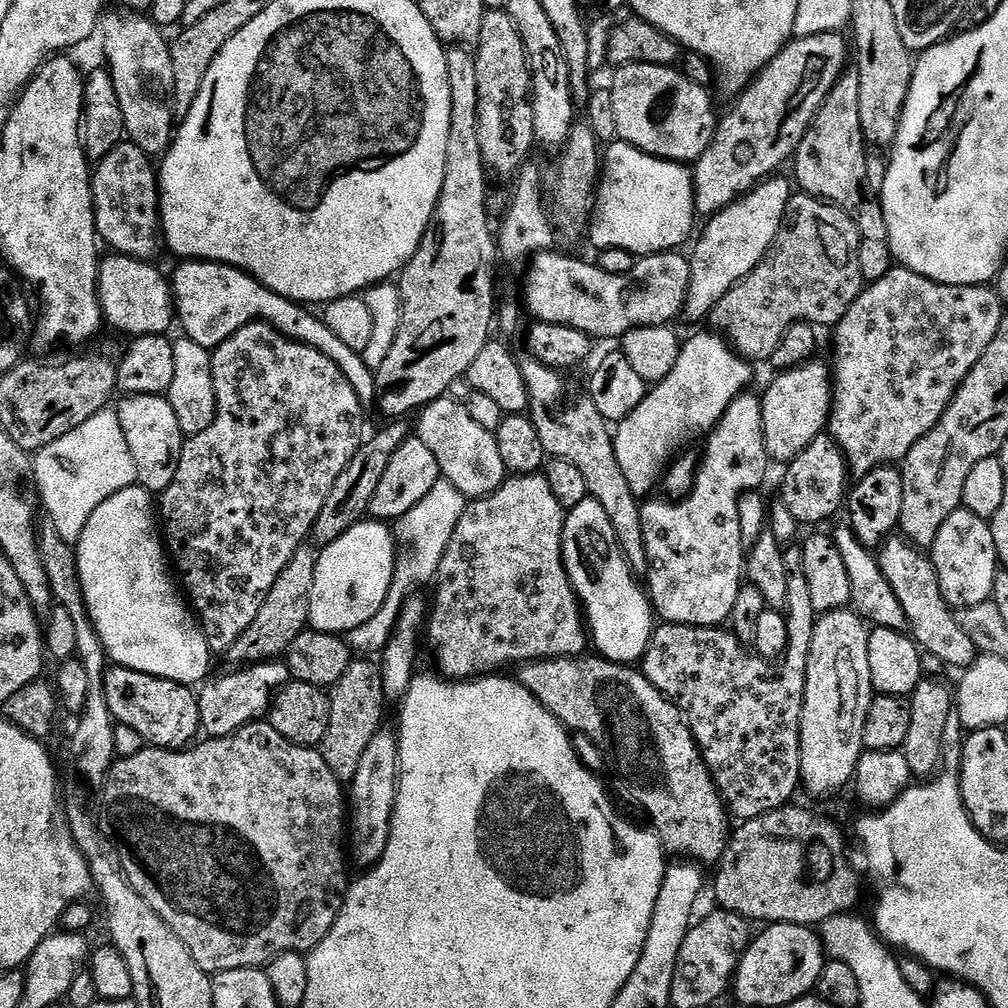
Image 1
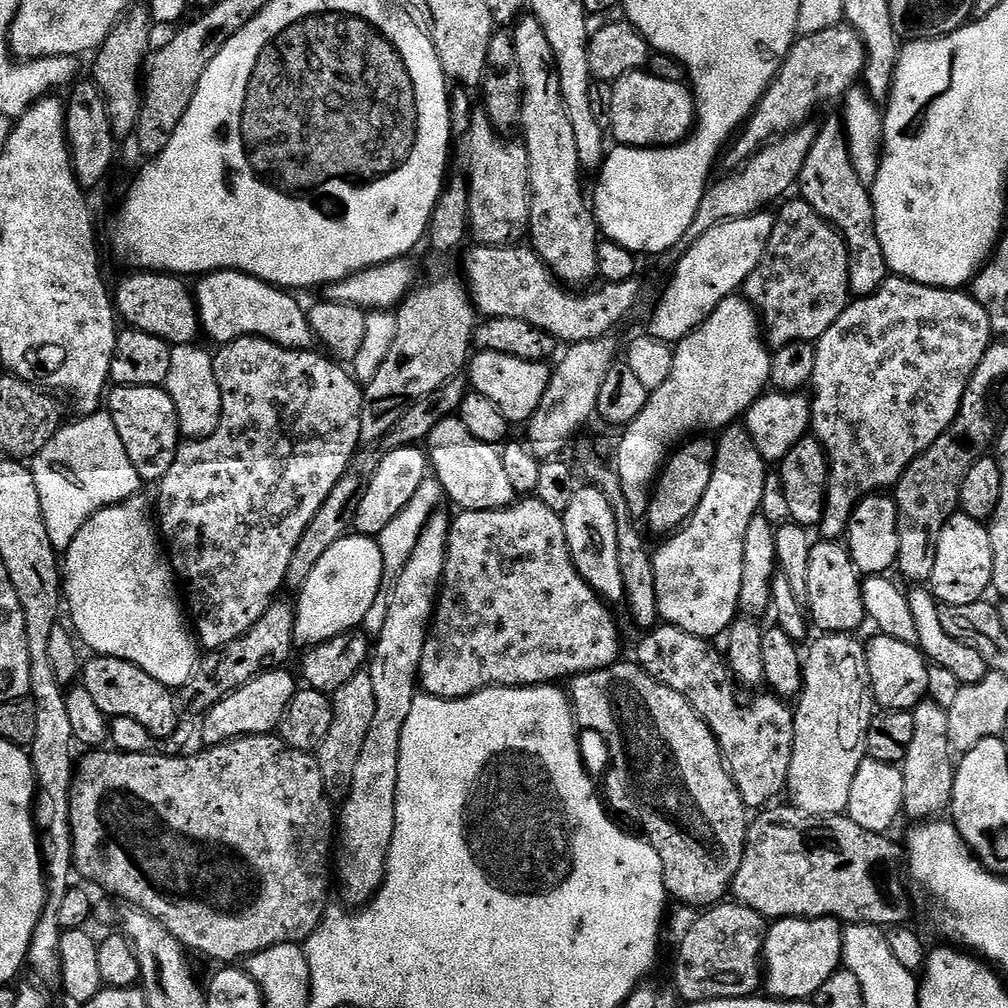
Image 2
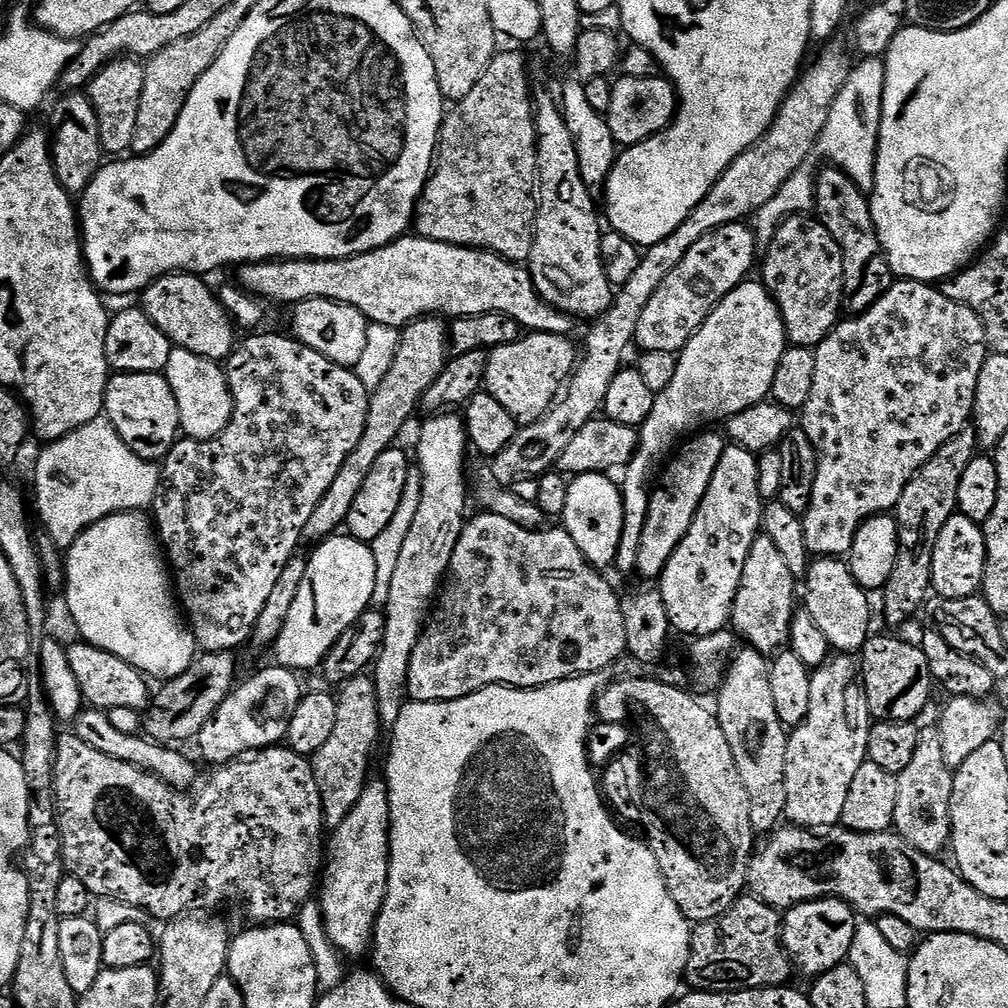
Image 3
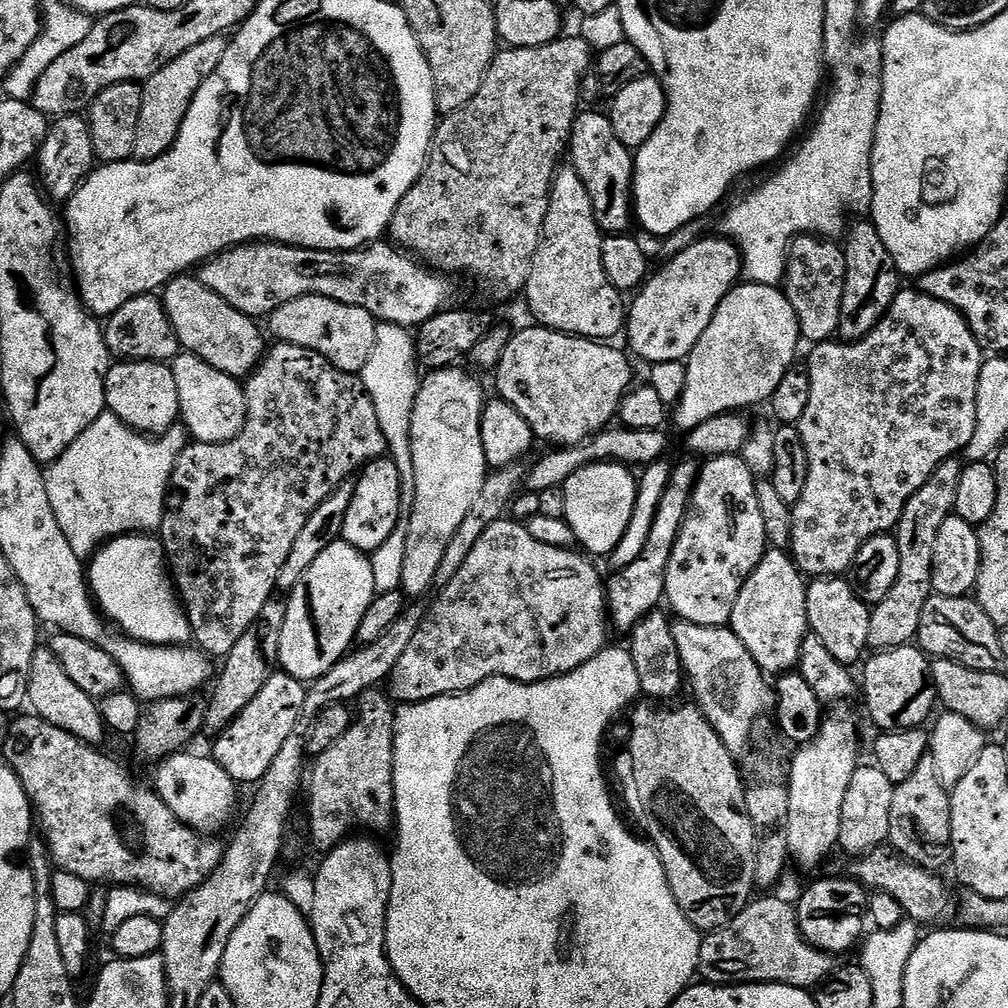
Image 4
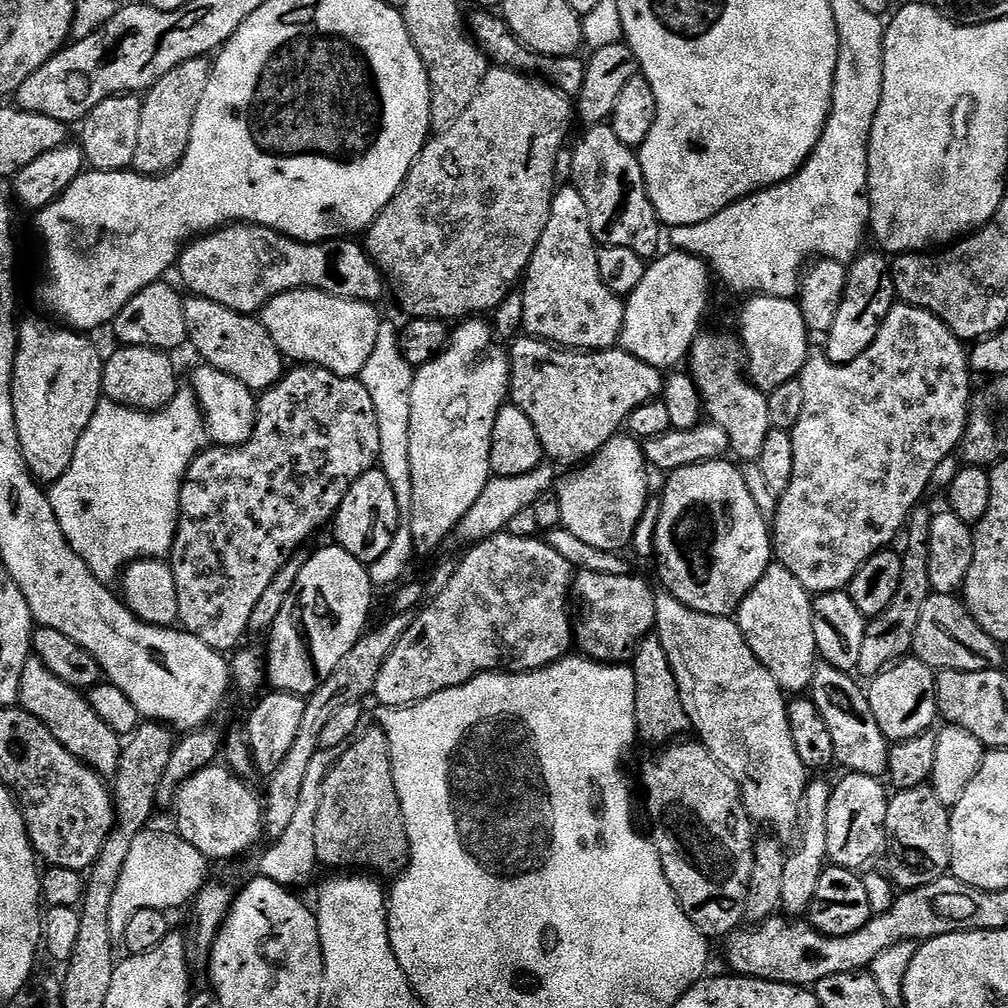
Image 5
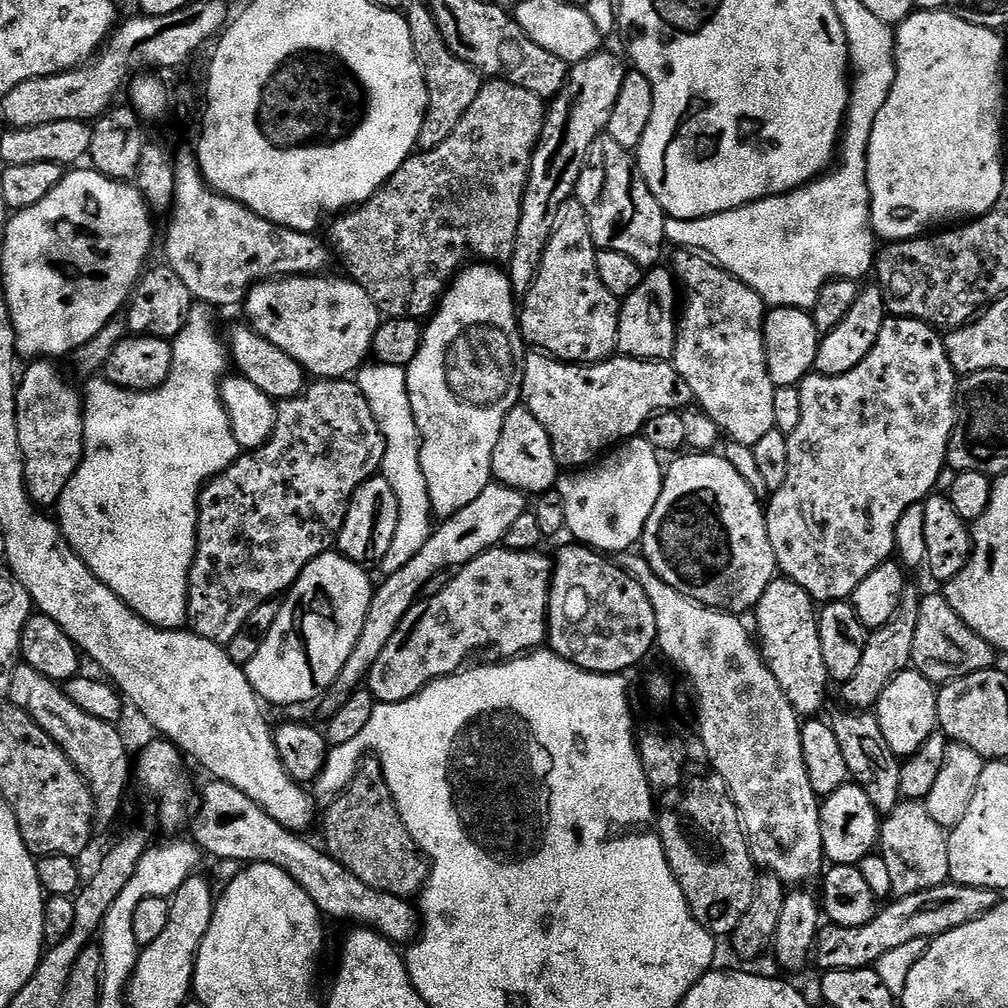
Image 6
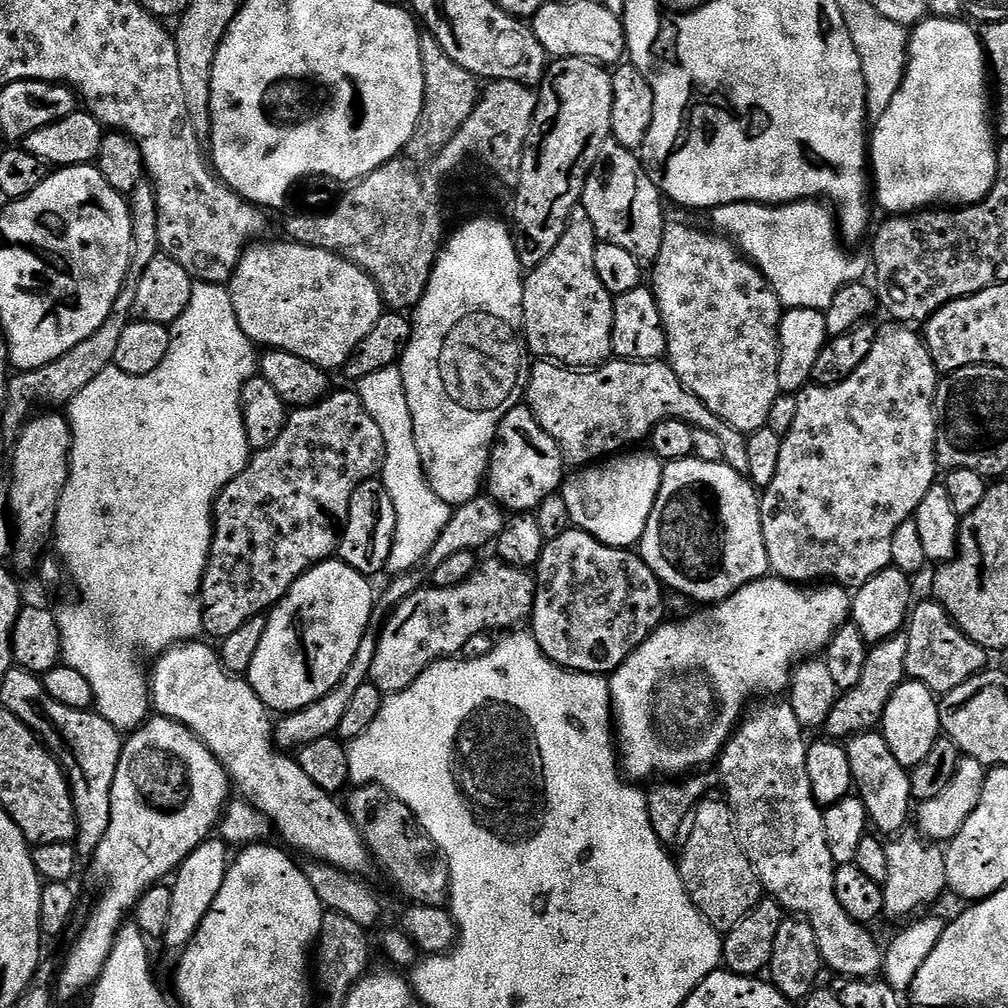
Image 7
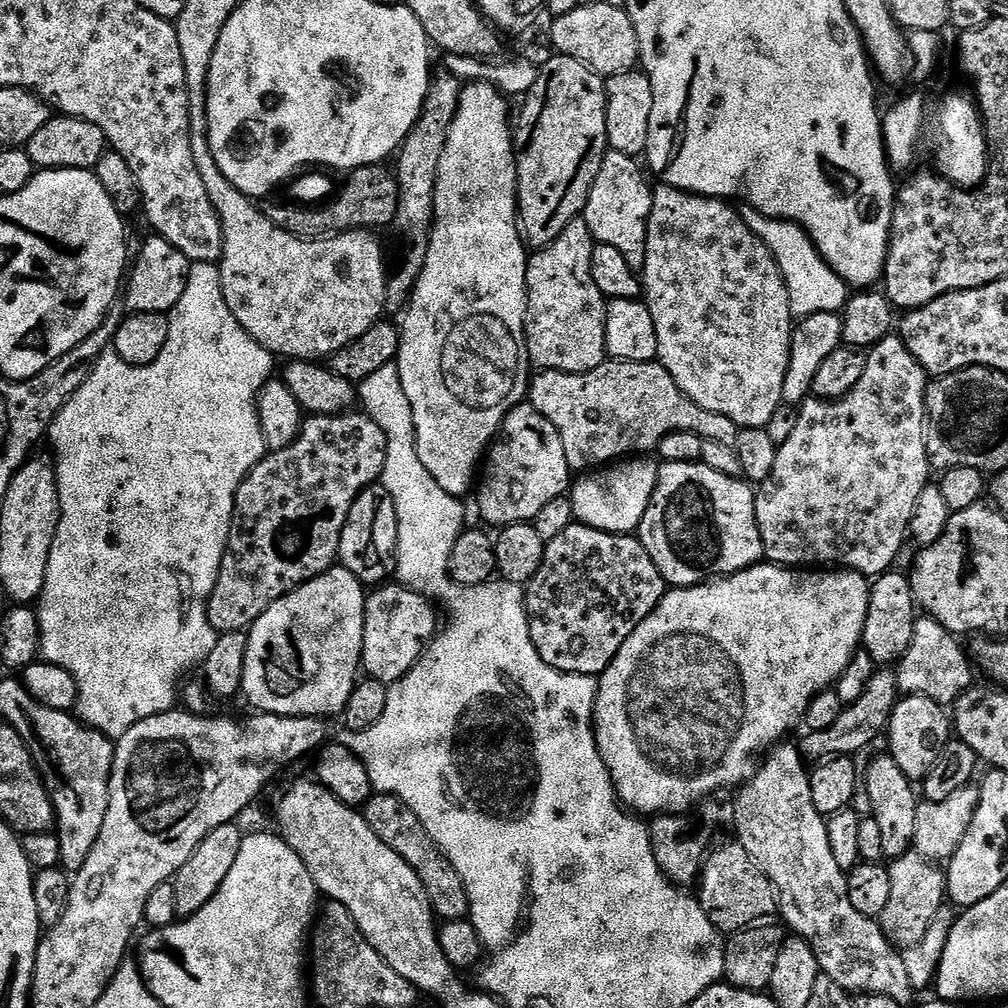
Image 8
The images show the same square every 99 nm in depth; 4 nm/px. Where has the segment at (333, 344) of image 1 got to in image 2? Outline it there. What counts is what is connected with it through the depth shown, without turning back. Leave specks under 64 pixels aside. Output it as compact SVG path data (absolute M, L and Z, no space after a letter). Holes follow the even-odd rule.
M224 269L205 273L197 281L194 298L197 302L197 316L201 329L225 344L240 337L258 336L272 341L284 349L309 351L316 342L312 322L309 322L303 308L289 291L257 279L244 272Z

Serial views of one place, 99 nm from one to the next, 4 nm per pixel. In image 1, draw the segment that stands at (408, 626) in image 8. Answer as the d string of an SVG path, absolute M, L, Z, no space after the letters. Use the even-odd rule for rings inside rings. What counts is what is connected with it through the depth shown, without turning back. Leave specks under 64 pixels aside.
M543 474L531 476L509 475L498 490L489 496L473 499L468 509L462 514L462 522L458 522L458 530L454 530L454 538L450 538L450 546L446 546L446 554L436 571L434 589L436 588L436 605L431 605L430 615L426 620L426 640L432 643L432 652L436 655L436 664L440 667L441 677L452 682L472 682L477 678L484 678L487 672L496 672L499 668L508 668L528 664L531 660L557 660L567 656L585 655L590 644L590 633L586 627L580 599L576 597L574 586L568 577L564 565L564 551L562 538L564 537L565 508L560 505L558 498L554 498L550 491L550 482L546 482Z

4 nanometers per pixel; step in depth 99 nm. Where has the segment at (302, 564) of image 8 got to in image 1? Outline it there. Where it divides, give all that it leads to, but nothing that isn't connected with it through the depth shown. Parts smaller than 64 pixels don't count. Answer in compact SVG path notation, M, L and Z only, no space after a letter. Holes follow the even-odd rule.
M266 323L244 325L218 345L212 352L212 373L216 395L216 417L207 430L202 430L202 434L194 434L185 439L182 458L174 474L174 482L170 482L168 489L159 493L158 496L158 520L162 525L166 551L178 573L178 580L186 593L187 603L200 629L204 631L208 650L213 654L219 654L219 652L227 653L232 649L234 642L238 642L242 630L246 630L246 626L250 626L250 622L258 618L258 610L262 610L262 602L266 602L270 586L274 586L278 574L286 570L290 558L294 558L294 550L298 550L298 546L311 537L312 527L316 525L318 514L322 514L322 505L326 503L334 482L338 482L338 474L346 470L346 462L350 462L350 458L354 458L354 454L360 449L362 437L365 435L364 412L366 408L360 403L358 394L354 392L346 376L330 358L326 358L325 354L308 345L299 344L289 337L284 337L278 330Z

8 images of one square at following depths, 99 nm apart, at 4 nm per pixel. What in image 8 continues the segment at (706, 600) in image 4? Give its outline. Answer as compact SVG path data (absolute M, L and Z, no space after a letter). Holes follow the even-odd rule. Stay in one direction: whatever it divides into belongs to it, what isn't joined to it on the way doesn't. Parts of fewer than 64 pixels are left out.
M702 462L659 465L656 489L640 523L638 538L642 546L646 546L646 554L654 558L654 566L658 566L665 585L672 588L689 588L713 578L732 576L765 559L762 534L756 521L756 492L753 485L735 476L718 474L718 470L710 470L710 466Z

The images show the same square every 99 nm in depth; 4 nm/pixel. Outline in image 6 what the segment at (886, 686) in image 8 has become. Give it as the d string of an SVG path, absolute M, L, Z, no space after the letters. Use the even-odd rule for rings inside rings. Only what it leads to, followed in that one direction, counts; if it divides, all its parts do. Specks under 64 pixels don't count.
M905 591L898 610L894 610L894 618L890 618L886 626L878 626L869 631L858 671L854 674L854 678L850 678L839 689L840 696L849 709L875 709L877 702L882 698L882 690L886 690L886 686L890 686L890 682L894 682L898 674L909 671L914 650L914 633L918 631L918 610L921 599L921 593Z

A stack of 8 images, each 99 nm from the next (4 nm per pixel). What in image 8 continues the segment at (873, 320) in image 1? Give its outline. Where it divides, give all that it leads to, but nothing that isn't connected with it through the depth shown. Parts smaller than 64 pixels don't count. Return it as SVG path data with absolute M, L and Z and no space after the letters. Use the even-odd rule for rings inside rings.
M899 335L887 336L882 342L878 342L867 353L866 371L862 373L858 386L850 390L841 400L818 400L809 398L799 405L798 422L794 425L794 431L790 438L780 445L778 458L774 461L774 474L766 478L766 482L759 485L756 492L756 521L758 530L762 534L762 546L765 557L771 563L781 566L839 566L850 572L861 572L863 576L875 578L883 576L893 567L892 564L900 556L904 548L904 539L909 539L910 518L914 518L914 505L918 503L918 497L922 490L930 482L930 474L934 469L928 463L928 438L926 435L926 413L924 411L924 399L928 393L930 377L924 368L916 361L914 354L906 350L903 340Z

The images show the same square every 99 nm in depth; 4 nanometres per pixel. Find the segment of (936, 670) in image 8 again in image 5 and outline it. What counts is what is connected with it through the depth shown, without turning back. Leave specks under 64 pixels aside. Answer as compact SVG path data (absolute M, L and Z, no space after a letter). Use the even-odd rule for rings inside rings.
M933 594L918 614L918 630L914 630L911 655L926 667L946 672L985 672L1000 670L1004 665L1005 649L970 614L959 595Z

